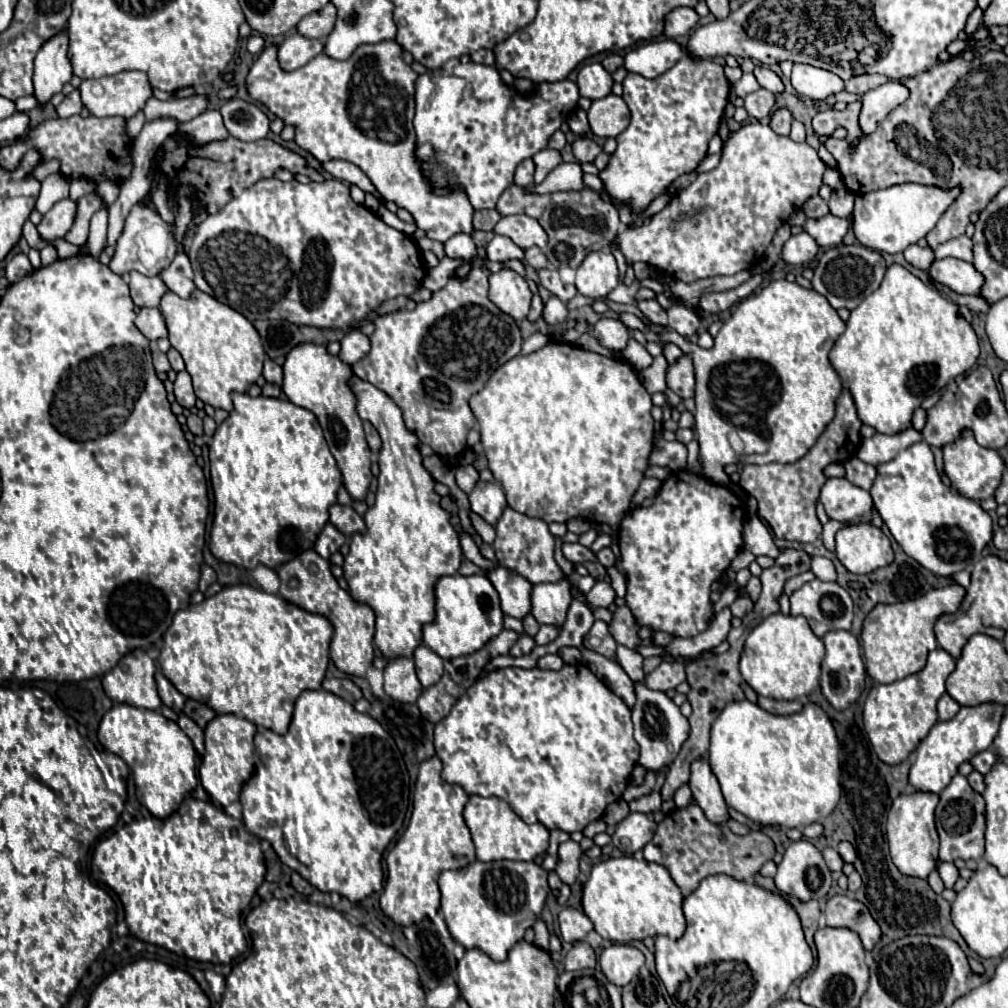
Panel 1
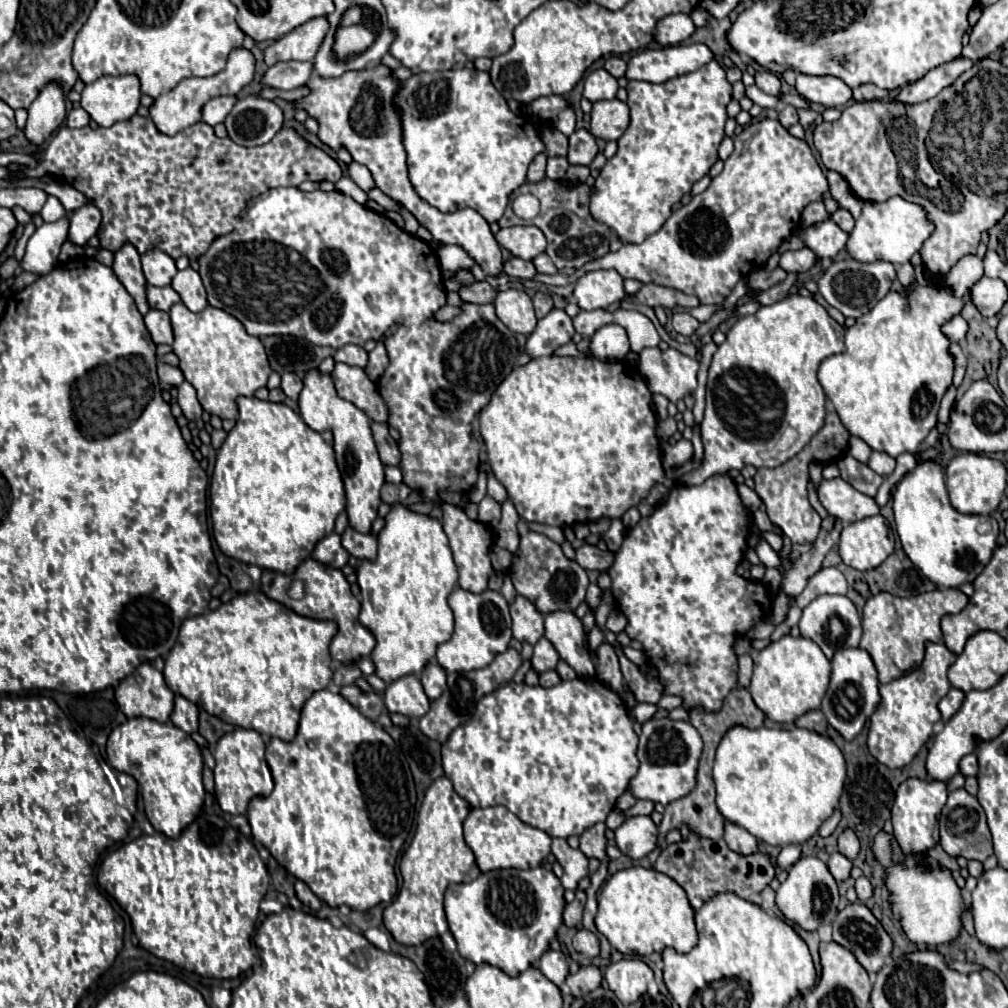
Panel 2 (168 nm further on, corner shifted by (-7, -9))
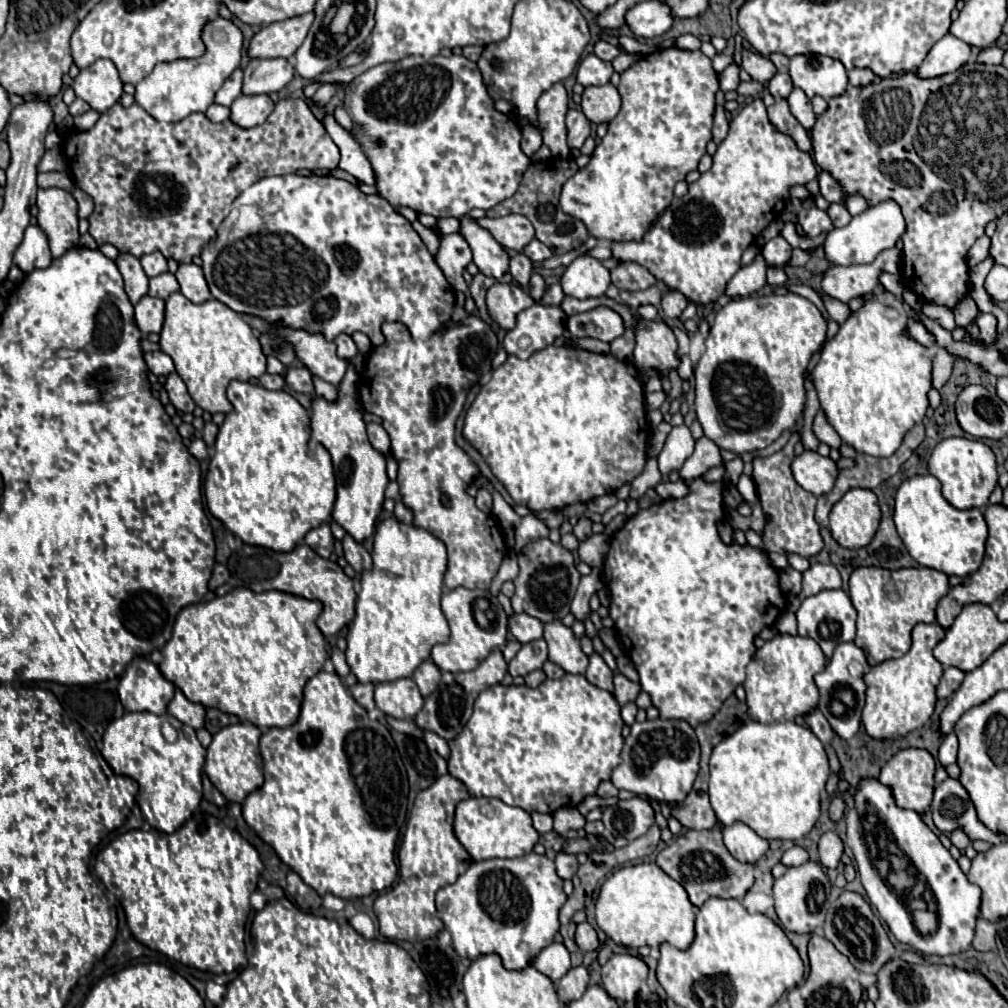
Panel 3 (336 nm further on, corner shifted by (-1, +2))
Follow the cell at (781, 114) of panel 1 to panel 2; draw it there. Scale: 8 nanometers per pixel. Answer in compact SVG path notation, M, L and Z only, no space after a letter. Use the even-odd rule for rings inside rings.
M784 106L782 110L780 110L780 114L778 114L778 120L780 120L780 124L784 126L784 128L788 128L788 126L792 126L792 124L798 124L798 110L794 108L794 106Z

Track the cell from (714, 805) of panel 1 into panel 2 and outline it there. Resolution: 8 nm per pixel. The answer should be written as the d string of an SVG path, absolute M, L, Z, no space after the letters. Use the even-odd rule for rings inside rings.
M726 822L724 840L730 846L730 850L734 850L736 854L754 854L754 852L758 852L758 840L748 830L742 830L740 826L734 826L730 822Z

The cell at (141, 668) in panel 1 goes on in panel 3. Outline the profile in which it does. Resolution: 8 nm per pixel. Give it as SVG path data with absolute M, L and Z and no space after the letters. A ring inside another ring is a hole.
M136 657L118 683L118 697L126 711L166 713L174 685L160 675L160 669L146 657Z

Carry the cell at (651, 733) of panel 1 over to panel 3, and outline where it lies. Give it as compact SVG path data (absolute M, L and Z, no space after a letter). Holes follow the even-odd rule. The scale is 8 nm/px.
M646 719L630 727L622 749L622 763L612 773L612 783L618 789L626 789L638 797L650 797L656 801L682 801L698 775L700 747L694 739L694 729L684 719Z

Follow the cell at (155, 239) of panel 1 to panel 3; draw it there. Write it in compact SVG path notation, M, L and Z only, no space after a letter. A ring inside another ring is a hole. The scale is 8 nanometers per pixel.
M160 251L142 255L142 257L140 257L140 263L142 263L142 267L144 267L144 271L146 271L148 277L154 277L154 275L160 275L160 273L168 271L166 257L164 257Z

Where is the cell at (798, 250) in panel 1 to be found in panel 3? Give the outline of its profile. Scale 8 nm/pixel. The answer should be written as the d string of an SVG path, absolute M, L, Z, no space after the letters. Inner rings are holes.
M778 235L764 245L762 255L768 265L784 265L792 255L792 247L788 245L788 241L782 235Z

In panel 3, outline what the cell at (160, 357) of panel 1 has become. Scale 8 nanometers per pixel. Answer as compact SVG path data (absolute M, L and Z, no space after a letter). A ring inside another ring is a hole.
M162 351L144 353L144 361L154 375L170 375L174 371L174 361Z

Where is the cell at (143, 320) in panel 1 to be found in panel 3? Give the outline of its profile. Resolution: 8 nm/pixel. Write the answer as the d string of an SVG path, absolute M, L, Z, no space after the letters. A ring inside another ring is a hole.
M142 297L134 305L134 317L144 335L160 333L164 325L164 301L158 297Z

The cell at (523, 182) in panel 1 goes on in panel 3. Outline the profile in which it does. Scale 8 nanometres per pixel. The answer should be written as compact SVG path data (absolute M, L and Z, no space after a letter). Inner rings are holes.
M520 119L520 127L522 127L522 151L526 153L526 157L532 157L542 147L542 135L536 127L528 125L524 119Z

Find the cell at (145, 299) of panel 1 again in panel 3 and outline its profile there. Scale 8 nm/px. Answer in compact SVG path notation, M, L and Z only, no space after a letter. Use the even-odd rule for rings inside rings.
M166 271L166 273L156 275L156 277L150 279L150 291L148 291L148 295L150 295L150 297L168 299L168 295L174 293L174 291L178 291L178 289L180 289L180 287L178 287L176 277L174 277L170 271Z

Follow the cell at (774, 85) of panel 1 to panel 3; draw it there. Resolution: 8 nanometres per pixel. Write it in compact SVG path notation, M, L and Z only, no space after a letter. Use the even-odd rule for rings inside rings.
M742 51L742 69L746 69L748 75L760 83L768 83L776 75L774 63L756 51Z

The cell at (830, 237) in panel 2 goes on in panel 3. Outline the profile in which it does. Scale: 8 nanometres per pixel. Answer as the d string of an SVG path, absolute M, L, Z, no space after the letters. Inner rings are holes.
M804 205L798 211L798 221L808 237L818 237L820 233L830 233L834 229L828 213L818 209L816 205Z

